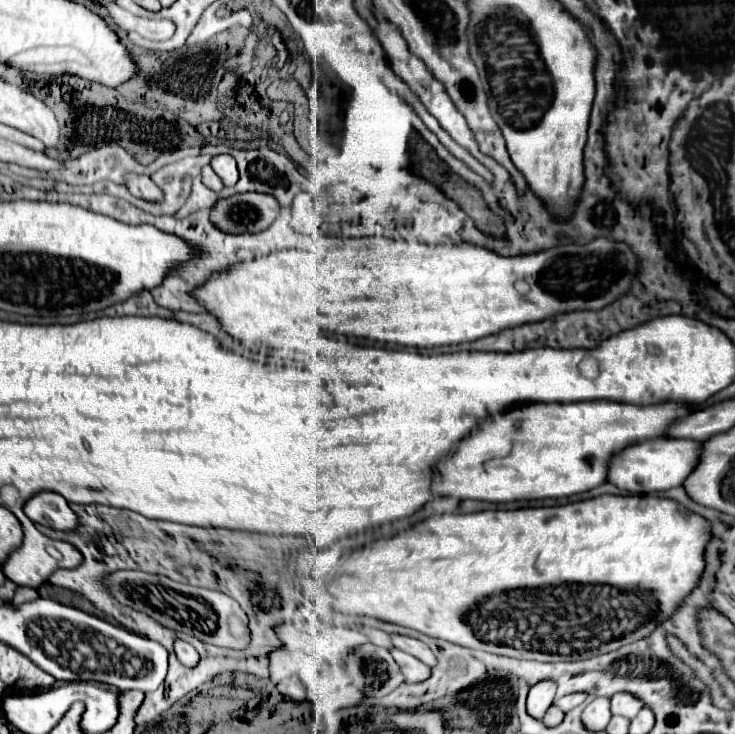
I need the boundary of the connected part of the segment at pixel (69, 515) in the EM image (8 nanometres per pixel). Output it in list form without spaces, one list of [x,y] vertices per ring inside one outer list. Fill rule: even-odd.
[[[56,492],[34,494],[24,504],[24,514],[34,524],[50,524],[60,532],[74,532],[78,528],[78,516],[72,512],[68,502]]]

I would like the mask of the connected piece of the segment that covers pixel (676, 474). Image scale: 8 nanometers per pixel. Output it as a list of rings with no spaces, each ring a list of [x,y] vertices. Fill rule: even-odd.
[[[652,438],[652,440],[630,444],[618,454],[614,454],[612,460],[608,462],[606,482],[632,494],[652,494],[652,492],[662,492],[682,486],[684,478],[688,478],[692,470],[696,450],[700,450],[700,442],[674,440],[674,438]]]

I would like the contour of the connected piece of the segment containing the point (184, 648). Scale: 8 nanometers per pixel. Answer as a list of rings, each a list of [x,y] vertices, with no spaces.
[[[176,642],[176,646],[174,646],[174,652],[176,652],[176,656],[178,656],[178,660],[186,666],[186,668],[194,668],[196,664],[198,664],[198,660],[200,660],[200,654],[188,644],[188,642]]]

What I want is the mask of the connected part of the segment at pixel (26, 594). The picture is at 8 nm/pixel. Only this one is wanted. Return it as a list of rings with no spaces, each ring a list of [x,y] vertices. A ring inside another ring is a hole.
[[[20,586],[20,588],[16,590],[14,600],[12,600],[10,604],[12,604],[12,606],[20,606],[20,604],[32,602],[32,600],[36,600],[36,598],[38,598],[38,592],[36,592],[34,588],[24,588],[24,586]]]

